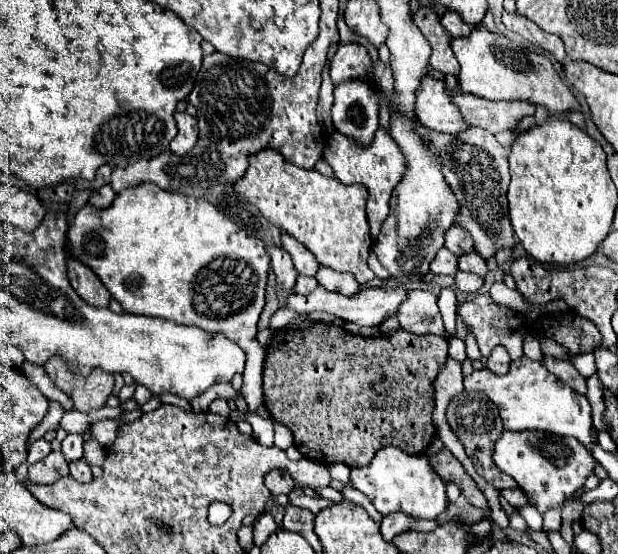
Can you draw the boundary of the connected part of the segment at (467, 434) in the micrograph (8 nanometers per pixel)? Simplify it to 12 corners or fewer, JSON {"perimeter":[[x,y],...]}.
{"perimeter":[[482,393],[454,397],[448,423],[478,473],[496,489],[518,487],[494,467],[500,411]]}

